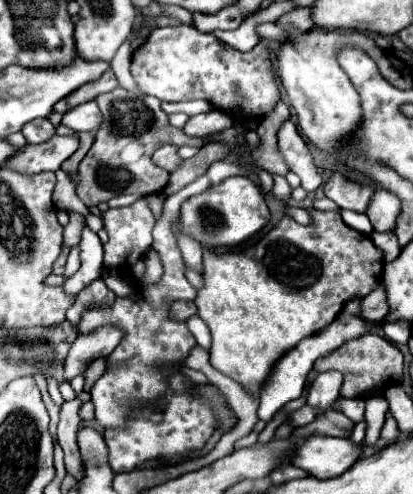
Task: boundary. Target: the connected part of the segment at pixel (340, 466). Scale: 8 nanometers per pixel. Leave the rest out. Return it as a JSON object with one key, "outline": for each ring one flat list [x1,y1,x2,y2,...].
{"outline":[[309,436,295,454,293,466,303,468,315,478,333,478,343,474,349,464,357,462,363,454,363,444,351,438]]}

